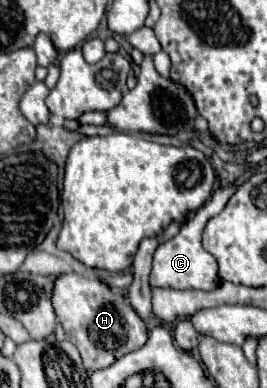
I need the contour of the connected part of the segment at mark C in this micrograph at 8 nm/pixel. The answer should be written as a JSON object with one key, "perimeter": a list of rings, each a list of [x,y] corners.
{"perimeter":[[[228,184],[224,188],[218,188],[214,194],[212,194],[212,200],[208,200],[184,226],[182,230],[168,242],[160,244],[154,252],[154,260],[152,260],[152,274],[150,274],[150,286],[152,288],[172,288],[172,290],[204,290],[204,292],[210,292],[214,290],[218,284],[220,284],[220,278],[218,278],[218,266],[216,266],[216,260],[212,254],[208,254],[202,244],[200,244],[200,238],[202,238],[202,230],[204,230],[204,224],[220,214],[226,206],[226,202],[230,200],[230,196],[236,192],[236,184]]]}

